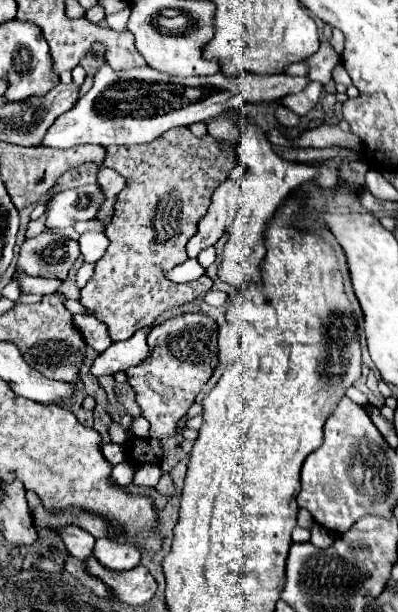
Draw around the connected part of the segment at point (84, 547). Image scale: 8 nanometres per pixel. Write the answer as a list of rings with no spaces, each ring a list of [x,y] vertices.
[[[68,525],[68,527],[56,529],[56,533],[62,537],[68,553],[76,555],[78,559],[86,559],[92,553],[92,549],[94,549],[94,541],[96,539],[92,535],[88,535],[88,531],[80,529],[80,527]]]

